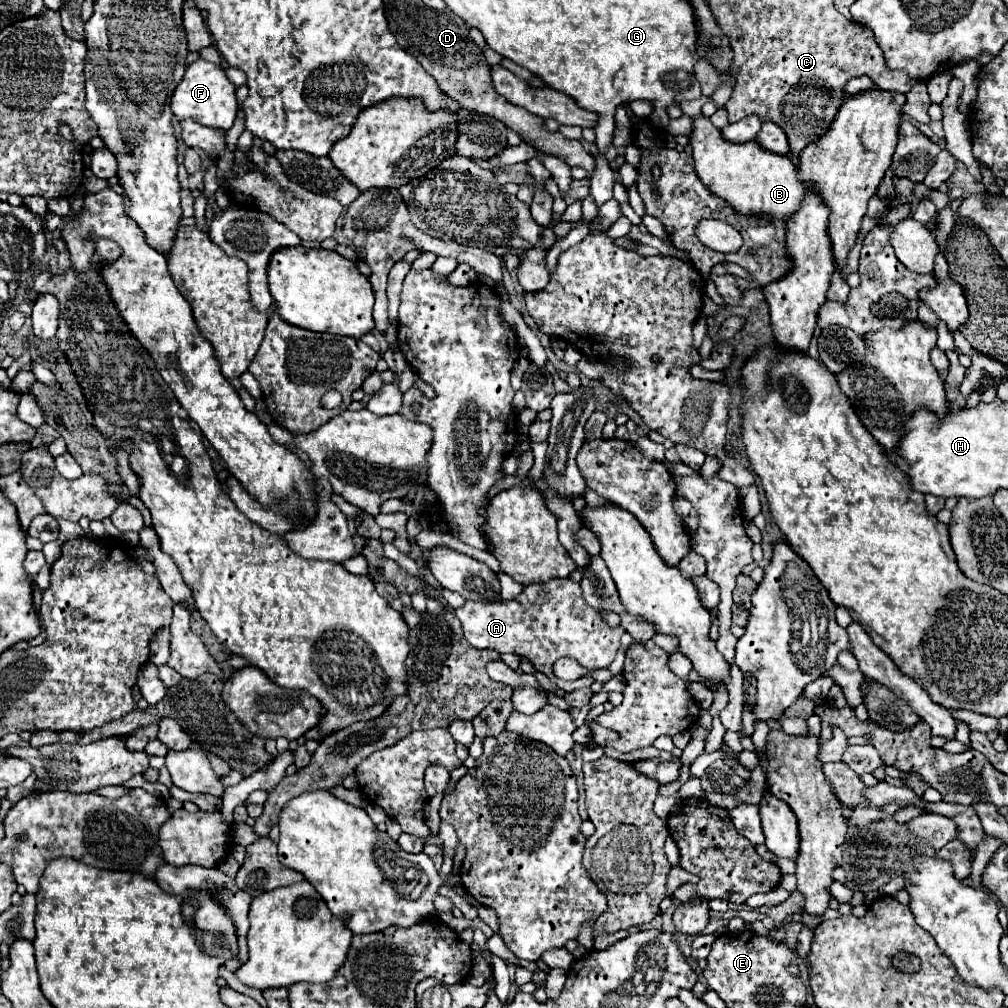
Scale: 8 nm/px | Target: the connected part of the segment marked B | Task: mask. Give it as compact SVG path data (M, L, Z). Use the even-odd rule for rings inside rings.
M704 115L694 117L694 123L690 145L694 149L692 157L696 163L696 173L702 183L734 207L734 211L740 211L740 215L760 215L788 221L802 207L804 187L796 175L796 165L788 157L772 155L756 145L756 141L742 145L728 143L722 139L720 129L714 127Z

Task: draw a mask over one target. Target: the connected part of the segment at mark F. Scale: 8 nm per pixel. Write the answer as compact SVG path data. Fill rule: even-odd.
M198 59L186 69L184 79L178 83L172 95L172 113L182 123L184 119L192 119L204 127L212 129L230 129L234 125L236 113L238 113L238 101L236 101L236 87L228 81L224 69L220 65L208 63L204 59Z

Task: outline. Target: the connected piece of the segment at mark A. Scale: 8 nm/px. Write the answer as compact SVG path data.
M552 579L548 583L526 585L524 591L512 601L498 601L498 603L466 601L464 607L456 609L456 617L460 619L462 629L464 629L464 637L472 647L476 647L476 649L494 649L498 653L516 653L520 657L526 657L534 665L536 671L542 671L544 675L548 675L550 681L556 683L562 691L574 691L574 689L580 689L580 687L590 687L594 683L594 679L590 675L584 675L584 677L580 677L576 681L558 679L552 673L552 665L558 659L570 657L570 659L578 661L588 671L608 667L616 657L616 651L620 647L620 637L624 633L622 627L616 627L616 629L608 627L604 623L602 615L584 603L580 585L570 581L570 579Z

